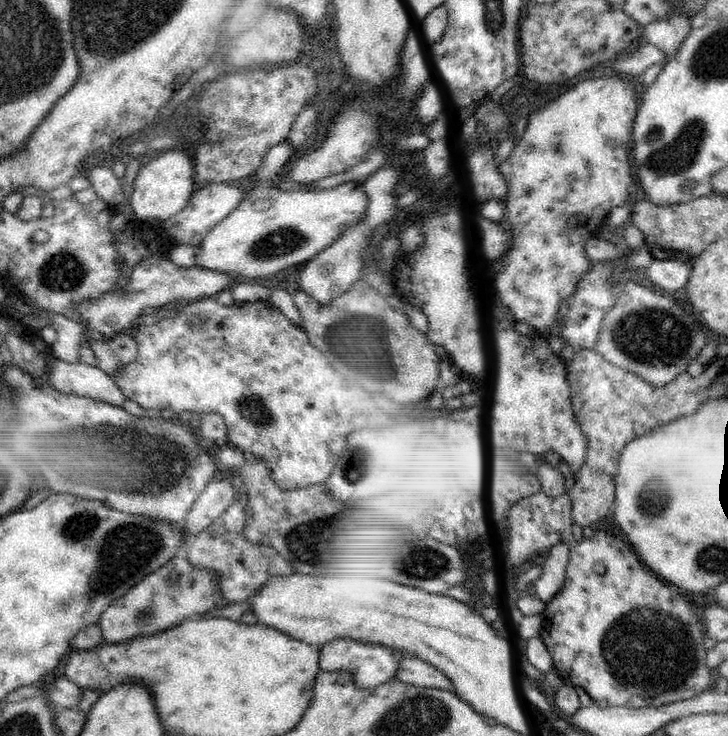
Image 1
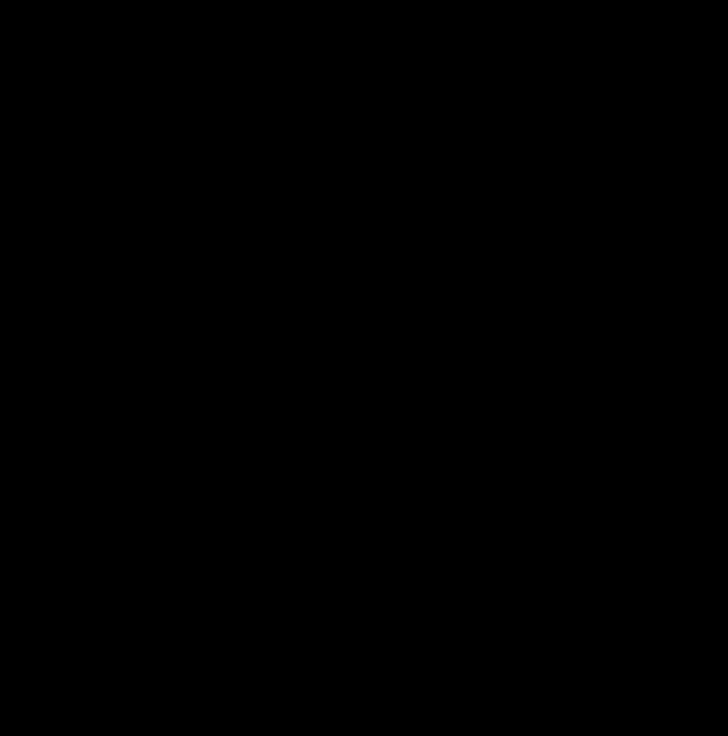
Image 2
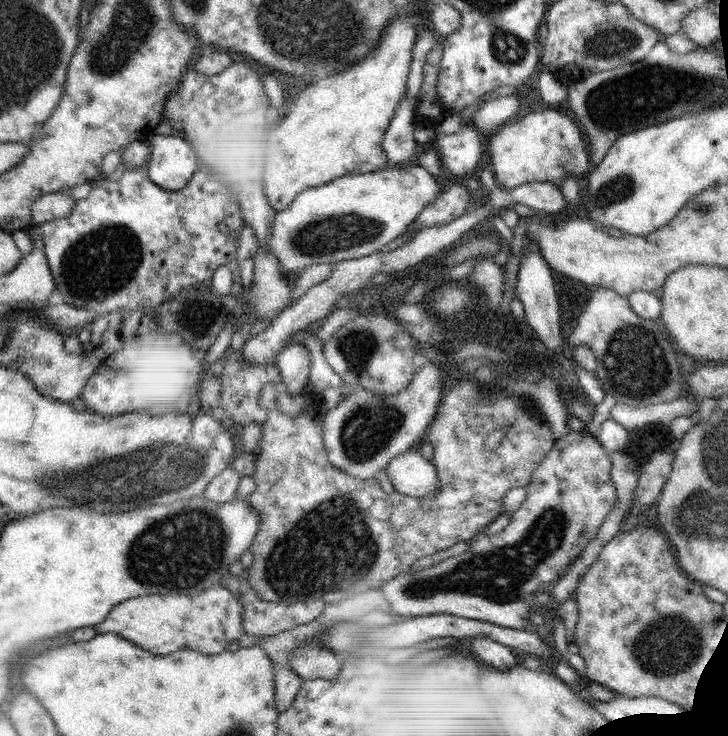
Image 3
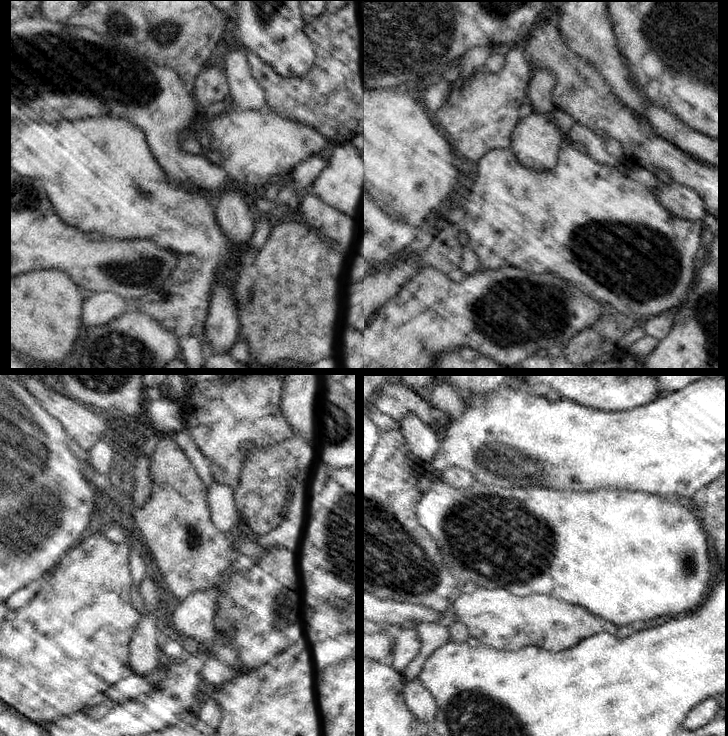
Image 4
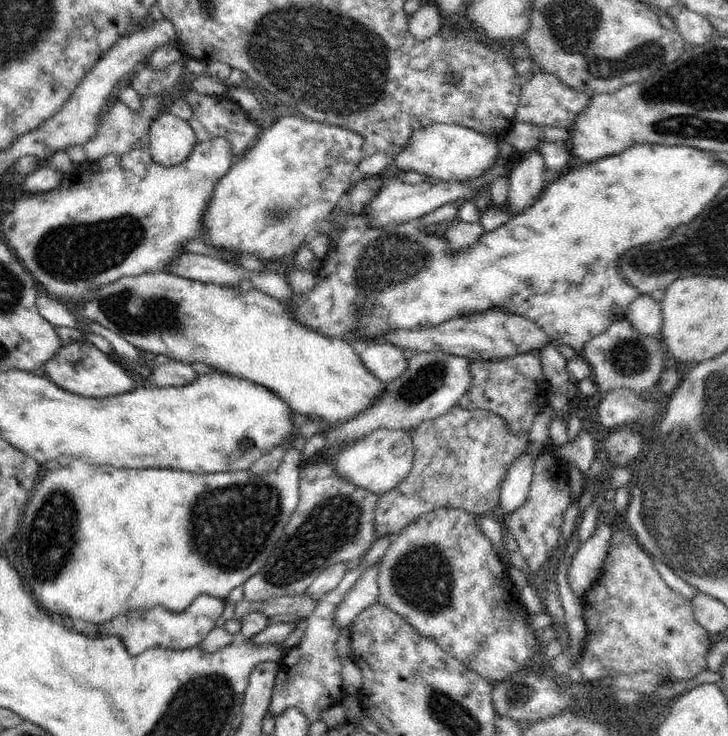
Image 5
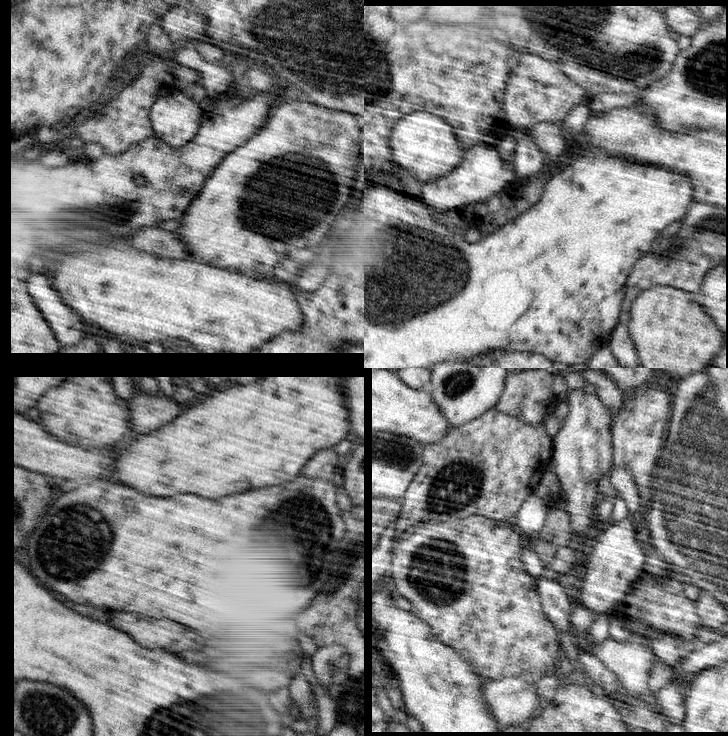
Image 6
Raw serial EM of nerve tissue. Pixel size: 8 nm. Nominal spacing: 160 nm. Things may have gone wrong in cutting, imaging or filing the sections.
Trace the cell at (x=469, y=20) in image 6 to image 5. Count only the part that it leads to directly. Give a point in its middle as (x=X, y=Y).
(x=504, y=16)

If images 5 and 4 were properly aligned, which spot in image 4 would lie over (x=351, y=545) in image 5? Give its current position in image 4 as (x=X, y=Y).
(x=334, y=560)

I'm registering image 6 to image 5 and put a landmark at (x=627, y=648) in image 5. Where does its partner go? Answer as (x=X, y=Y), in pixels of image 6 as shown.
(x=635, y=642)

